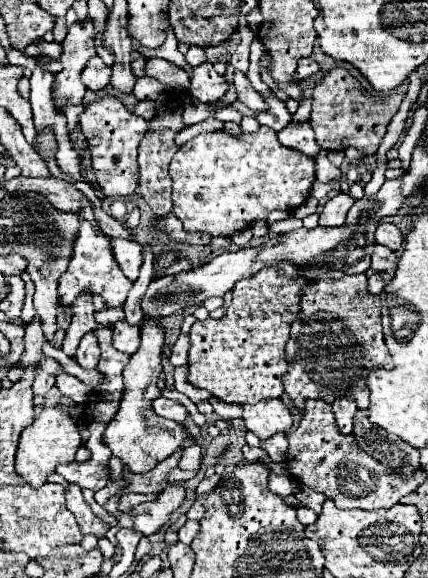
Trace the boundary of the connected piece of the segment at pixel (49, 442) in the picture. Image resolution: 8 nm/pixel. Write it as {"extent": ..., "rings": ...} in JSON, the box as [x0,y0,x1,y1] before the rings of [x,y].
{"extent":[18,407,80,489],"rings":[[[44,407],[40,411],[40,415],[34,419],[34,423],[28,425],[20,435],[18,475],[22,475],[24,481],[28,481],[34,489],[38,489],[40,485],[46,483],[46,477],[50,473],[54,473],[58,463],[72,463],[74,461],[78,445],[80,445],[80,433],[78,433],[76,421],[70,415],[60,413],[54,407]]]}

